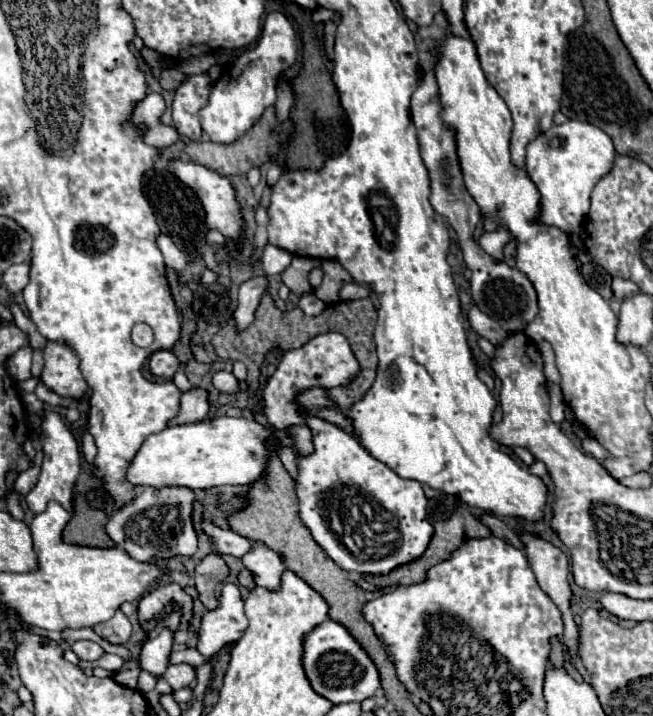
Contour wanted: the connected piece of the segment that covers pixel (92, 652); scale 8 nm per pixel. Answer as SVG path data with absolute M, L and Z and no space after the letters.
M77 640L71 644L71 650L79 656L79 660L97 660L103 654L103 648L89 640Z

